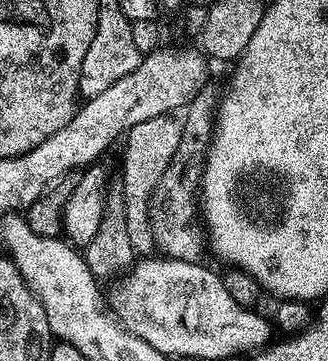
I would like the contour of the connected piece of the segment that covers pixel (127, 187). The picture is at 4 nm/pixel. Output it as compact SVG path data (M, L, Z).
M169 113L150 117L150 121L142 121L128 130L124 143L124 200L122 206L126 213L126 233L130 233L130 245L133 252L148 253L153 250L151 225L148 220L149 199L153 189L162 181L162 177L168 171L172 158L180 152L180 128L181 120L175 114Z

